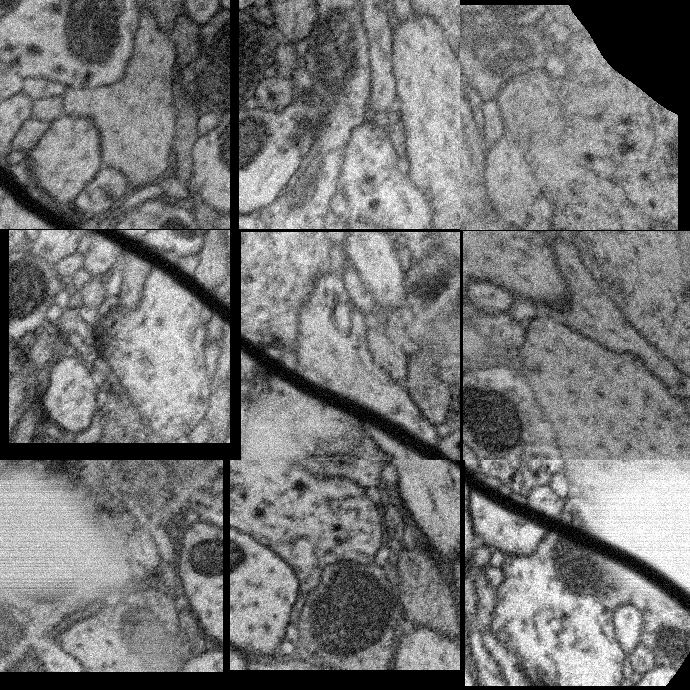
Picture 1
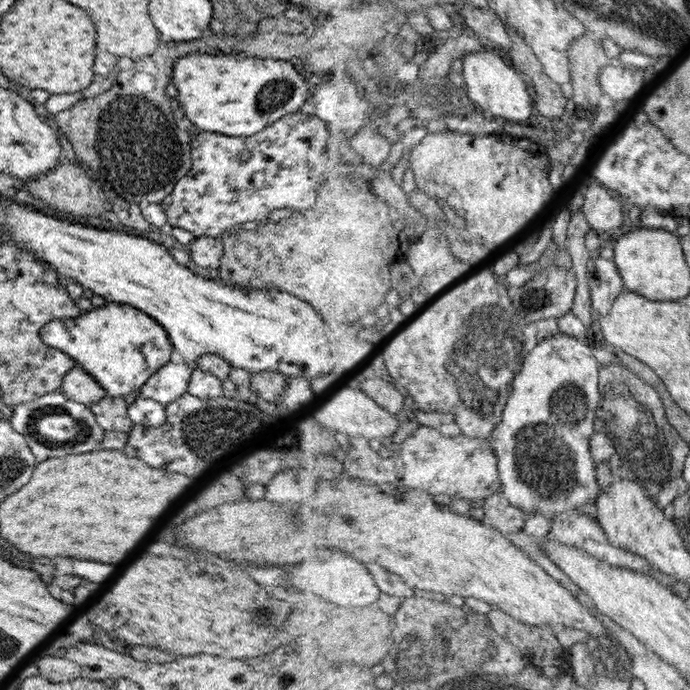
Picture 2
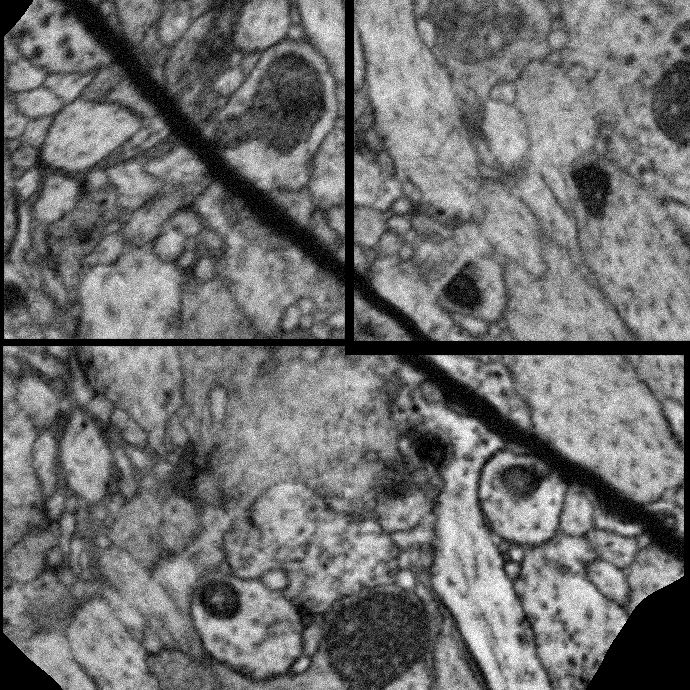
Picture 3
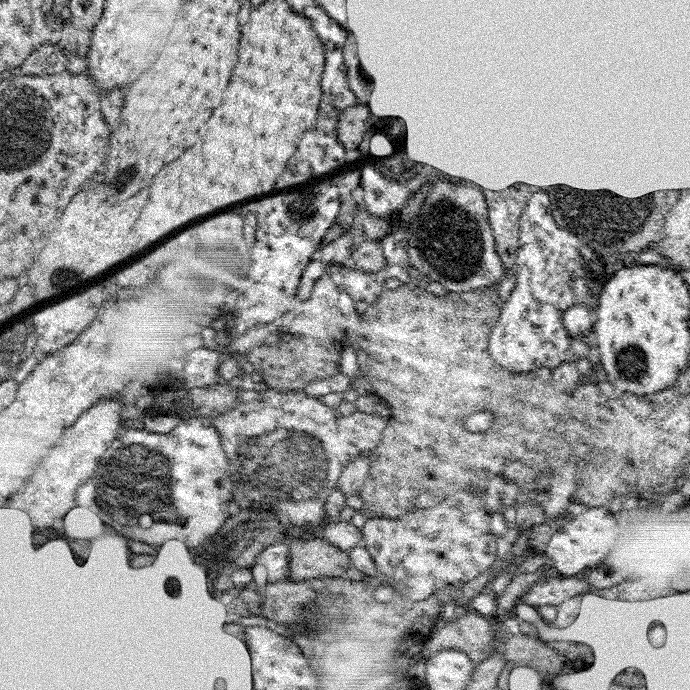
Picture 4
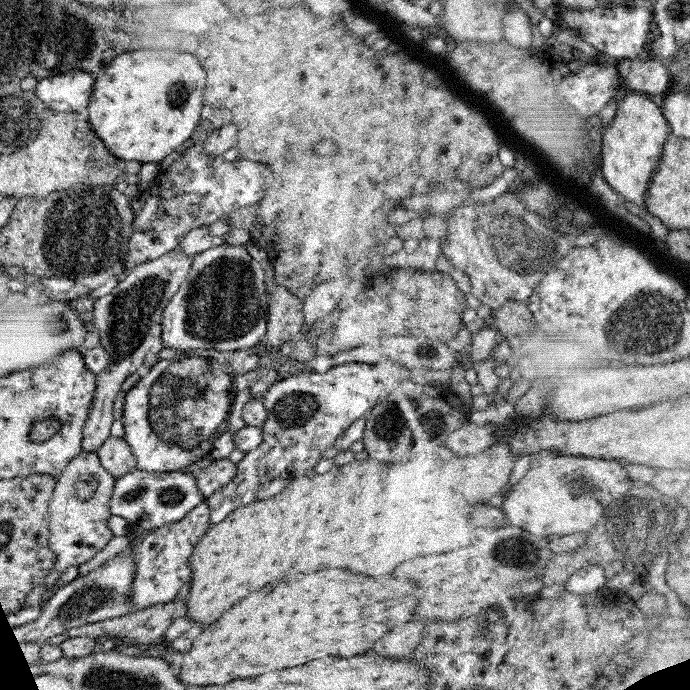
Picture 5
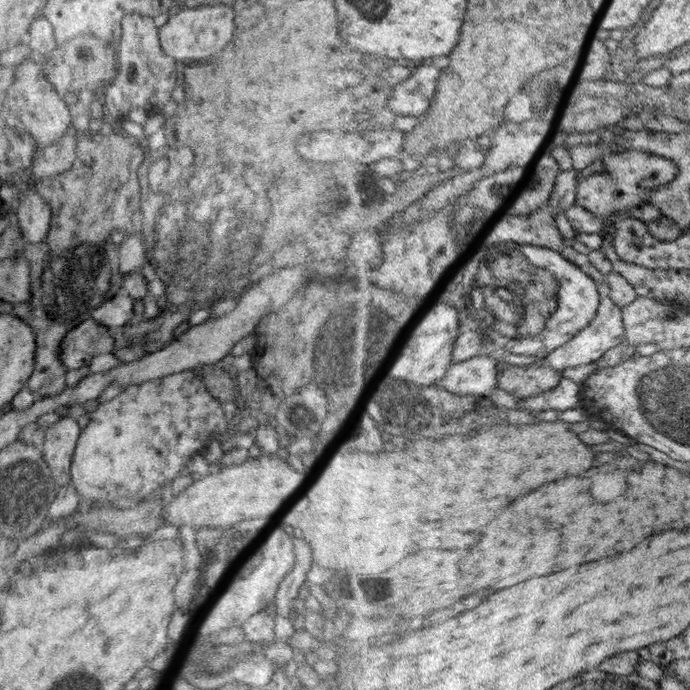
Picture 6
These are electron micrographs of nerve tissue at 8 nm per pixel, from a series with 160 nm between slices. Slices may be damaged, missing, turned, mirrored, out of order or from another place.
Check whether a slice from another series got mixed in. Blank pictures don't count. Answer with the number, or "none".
none

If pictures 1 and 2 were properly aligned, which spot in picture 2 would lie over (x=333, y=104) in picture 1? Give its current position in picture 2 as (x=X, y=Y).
(x=533, y=486)

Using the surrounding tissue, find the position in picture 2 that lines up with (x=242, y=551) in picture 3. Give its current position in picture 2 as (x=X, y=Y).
(x=298, y=140)

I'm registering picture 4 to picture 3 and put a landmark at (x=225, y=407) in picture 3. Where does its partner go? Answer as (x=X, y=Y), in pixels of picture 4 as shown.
(x=453, y=438)

